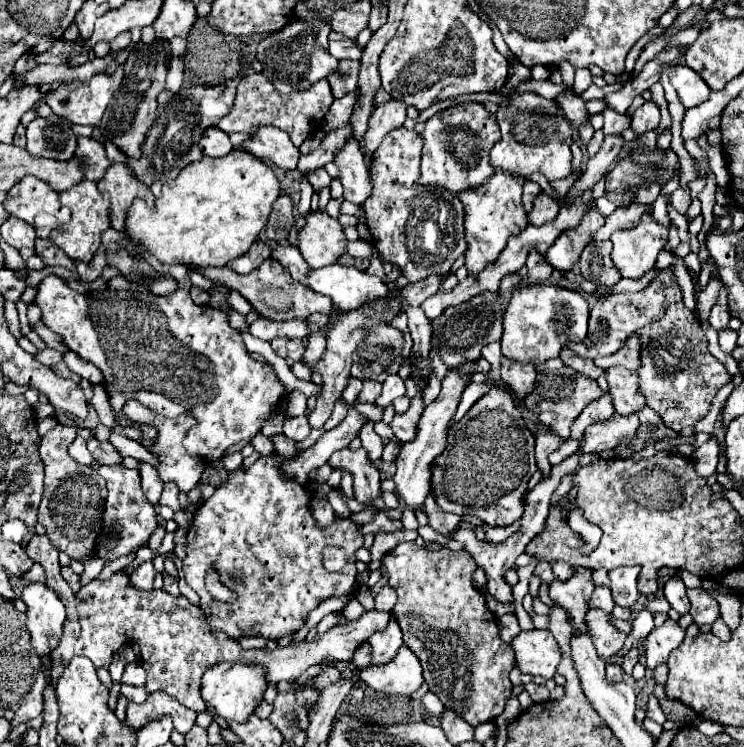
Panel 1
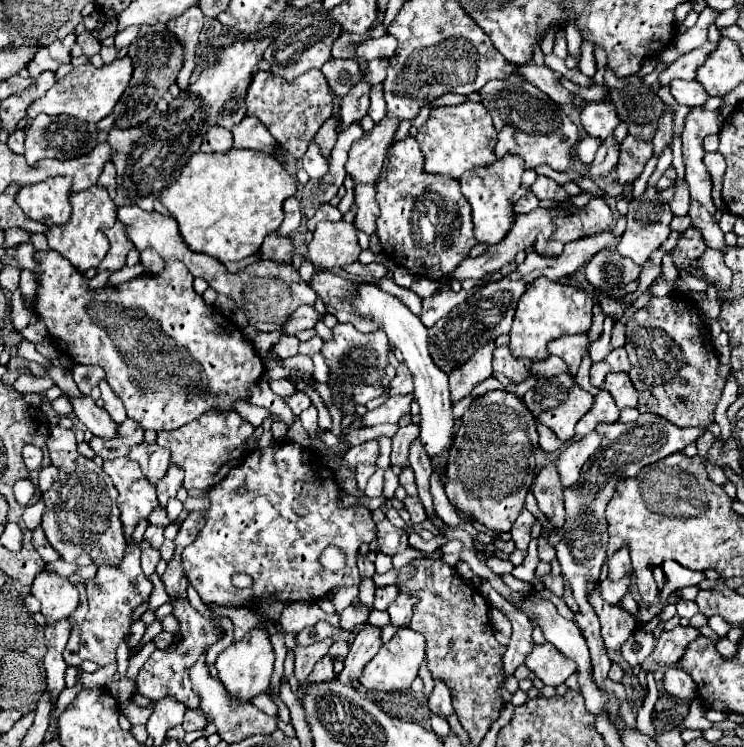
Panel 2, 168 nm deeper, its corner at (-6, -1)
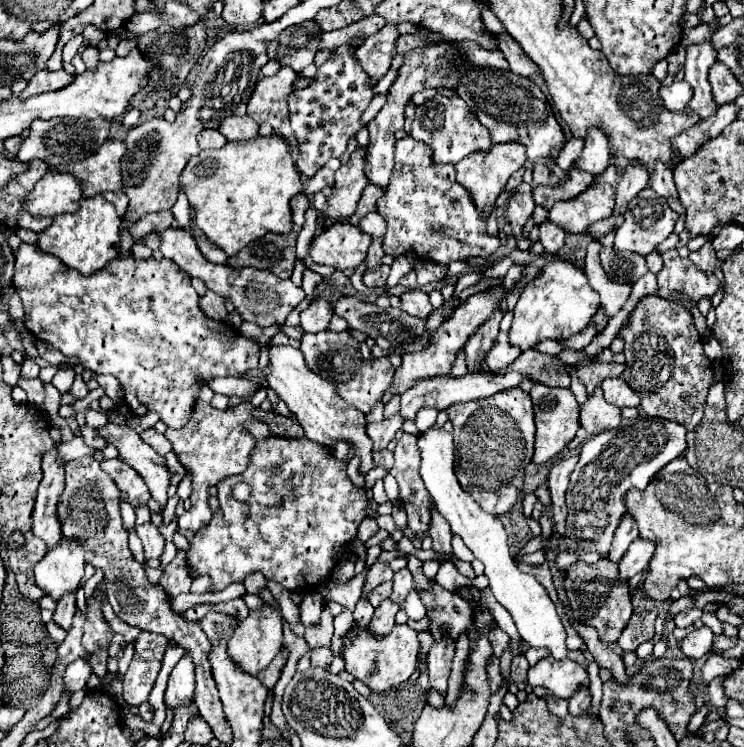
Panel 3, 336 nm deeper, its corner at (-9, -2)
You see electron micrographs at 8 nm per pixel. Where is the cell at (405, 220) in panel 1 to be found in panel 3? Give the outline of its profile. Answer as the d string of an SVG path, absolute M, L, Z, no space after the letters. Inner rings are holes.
M406 136L396 142L396 164L390 186L384 190L384 196L378 200L378 214L386 220L384 234L384 252L392 256L400 256L404 252L416 252L420 258L434 260L438 264L450 264L454 260L464 260L472 256L488 258L500 246L498 238L490 238L486 232L488 214L480 212L476 204L472 204L472 196L468 190L456 182L456 170L452 164L432 164L432 148L428 144Z

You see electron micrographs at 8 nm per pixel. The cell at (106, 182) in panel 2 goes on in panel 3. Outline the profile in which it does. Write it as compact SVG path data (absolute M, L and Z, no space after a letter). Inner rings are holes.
M106 192L104 198L116 208L118 216L124 218L124 212L126 212L126 208L128 208L128 196L126 196L124 192Z

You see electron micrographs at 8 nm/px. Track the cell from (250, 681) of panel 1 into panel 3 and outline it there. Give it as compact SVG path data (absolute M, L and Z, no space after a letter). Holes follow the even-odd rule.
M264 604L260 610L250 610L248 616L236 626L232 638L228 640L228 654L244 672L256 676L260 670L264 670L274 660L274 656L280 652L282 644L284 644L284 640L282 640L280 608Z

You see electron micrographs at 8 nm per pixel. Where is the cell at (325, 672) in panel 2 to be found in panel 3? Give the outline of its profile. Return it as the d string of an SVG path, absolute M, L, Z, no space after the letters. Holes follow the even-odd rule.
M312 648L312 654L310 654L310 662L312 662L312 668L328 668L332 664L332 658L334 658L334 652L330 648Z

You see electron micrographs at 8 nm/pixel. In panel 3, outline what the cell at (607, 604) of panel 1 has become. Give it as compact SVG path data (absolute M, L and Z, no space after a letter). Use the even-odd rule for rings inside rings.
M636 538L628 552L624 554L624 558L620 560L620 580L628 580L632 578L634 574L642 572L648 568L648 562L654 554L654 548L656 544L652 544L652 540L642 540L642 538Z

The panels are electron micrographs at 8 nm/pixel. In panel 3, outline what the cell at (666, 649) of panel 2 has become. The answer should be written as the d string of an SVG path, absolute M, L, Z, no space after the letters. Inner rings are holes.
M702 626L700 630L694 630L692 634L688 634L688 638L684 638L684 640L680 642L682 654L684 654L686 658L692 658L692 660L702 658L702 656L712 648L712 638L714 638L714 634L712 634L712 630L706 628L706 626Z

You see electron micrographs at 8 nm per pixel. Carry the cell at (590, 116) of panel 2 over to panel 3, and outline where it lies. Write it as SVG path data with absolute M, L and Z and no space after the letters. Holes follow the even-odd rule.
M592 128L588 132L584 150L580 158L576 158L574 168L584 170L592 176L600 176L608 166L608 136L600 128Z

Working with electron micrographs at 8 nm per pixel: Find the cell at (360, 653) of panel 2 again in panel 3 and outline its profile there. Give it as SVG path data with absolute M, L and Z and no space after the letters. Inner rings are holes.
M384 600L384 604L380 604L374 612L374 618L370 622L370 630L376 632L378 636L388 634L394 626L394 616L398 610L400 610L398 604L392 604L392 600Z

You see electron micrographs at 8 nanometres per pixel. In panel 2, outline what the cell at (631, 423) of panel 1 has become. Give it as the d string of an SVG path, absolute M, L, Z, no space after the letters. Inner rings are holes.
M591 431L583 439L573 441L557 457L555 463L557 463L557 469L561 473L563 487L571 487L571 485L577 483L577 473L581 471L581 467L585 465L585 461L593 455L593 451L597 451L597 447L601 447L601 433L599 431Z

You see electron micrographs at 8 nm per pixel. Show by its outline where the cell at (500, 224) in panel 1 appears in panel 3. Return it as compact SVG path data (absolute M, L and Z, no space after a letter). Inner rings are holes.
M492 144L488 152L472 152L472 156L466 156L456 164L458 182L468 188L474 196L476 206L482 212L492 212L498 194L504 190L506 180L514 170L520 170L526 164L526 148L522 144Z

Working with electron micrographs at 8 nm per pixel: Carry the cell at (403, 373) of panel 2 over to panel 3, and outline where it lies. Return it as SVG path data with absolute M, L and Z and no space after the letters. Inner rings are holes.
M496 286L492 290L486 290L486 292L480 292L480 294L474 294L470 296L464 304L460 304L450 320L446 320L442 326L438 326L438 330L434 332L434 338L432 338L432 344L424 350L424 352L416 352L416 354L404 354L402 356L402 366L396 370L394 374L394 382L390 386L390 390L382 396L382 402L386 404L394 394L402 394L406 392L418 378L434 378L434 376L444 376L452 370L454 366L454 360L460 352L460 348L466 344L468 336L474 332L474 328L480 326L480 322L484 322L486 318L492 316L492 312L500 306L500 298L504 294L504 288L502 286Z

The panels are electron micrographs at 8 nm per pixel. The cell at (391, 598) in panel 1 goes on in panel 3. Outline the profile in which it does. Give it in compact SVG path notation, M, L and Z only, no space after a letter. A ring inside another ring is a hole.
M388 580L388 582L382 582L380 586L376 586L376 588L368 594L368 600L370 600L370 604L372 604L374 608L378 608L380 602L390 596L390 592L392 592L392 582Z

